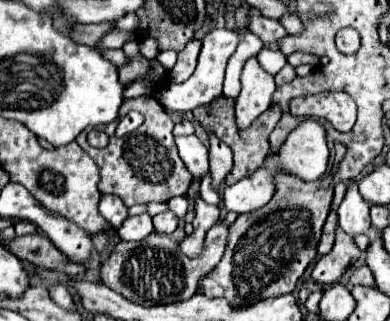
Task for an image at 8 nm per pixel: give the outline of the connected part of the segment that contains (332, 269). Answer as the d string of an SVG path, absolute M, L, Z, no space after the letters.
M336 228L334 248L316 262L312 270L312 278L324 286L336 284L338 278L348 270L348 266L352 266L360 258L360 254L362 252L354 244L354 240L342 228Z

